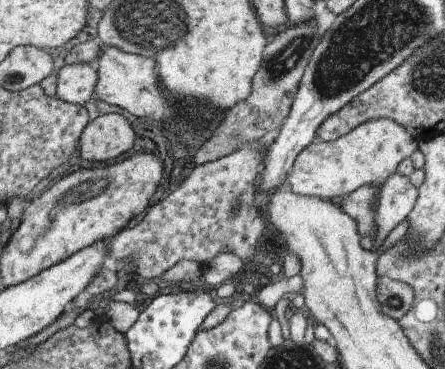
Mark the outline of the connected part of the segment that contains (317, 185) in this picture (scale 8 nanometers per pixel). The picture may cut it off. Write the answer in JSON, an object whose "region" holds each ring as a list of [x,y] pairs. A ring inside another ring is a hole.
{"region":[[[369,119],[339,139],[328,142],[315,140],[304,147],[297,155],[287,180],[291,191],[297,195],[338,200],[367,183],[384,184],[397,173],[399,163],[409,159],[418,148],[419,140],[411,137],[395,121]]]}

